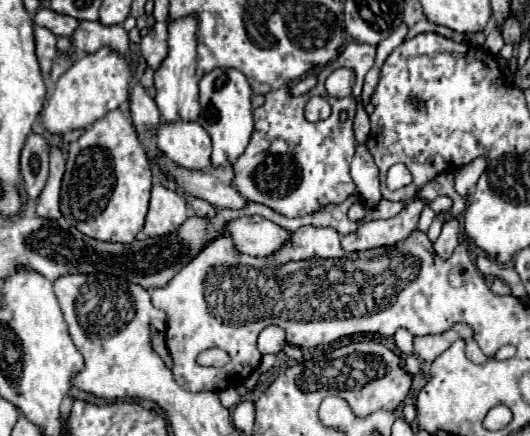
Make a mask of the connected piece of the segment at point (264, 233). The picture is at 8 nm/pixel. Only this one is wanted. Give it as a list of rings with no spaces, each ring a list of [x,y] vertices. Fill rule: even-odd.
[[[262,216],[236,218],[236,222],[228,226],[228,234],[236,242],[236,248],[250,256],[272,256],[292,236],[292,232]]]

